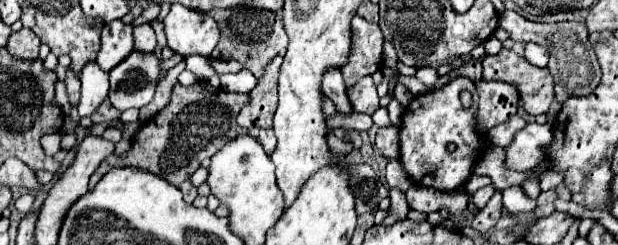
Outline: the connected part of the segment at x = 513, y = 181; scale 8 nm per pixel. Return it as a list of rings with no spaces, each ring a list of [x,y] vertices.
[[[490,146],[484,152],[484,158],[480,158],[480,162],[476,162],[476,170],[472,170],[472,174],[478,176],[488,176],[492,180],[494,186],[498,186],[498,190],[510,188],[510,186],[518,186],[530,172],[512,172],[506,170],[504,166],[504,148],[500,146]]]

